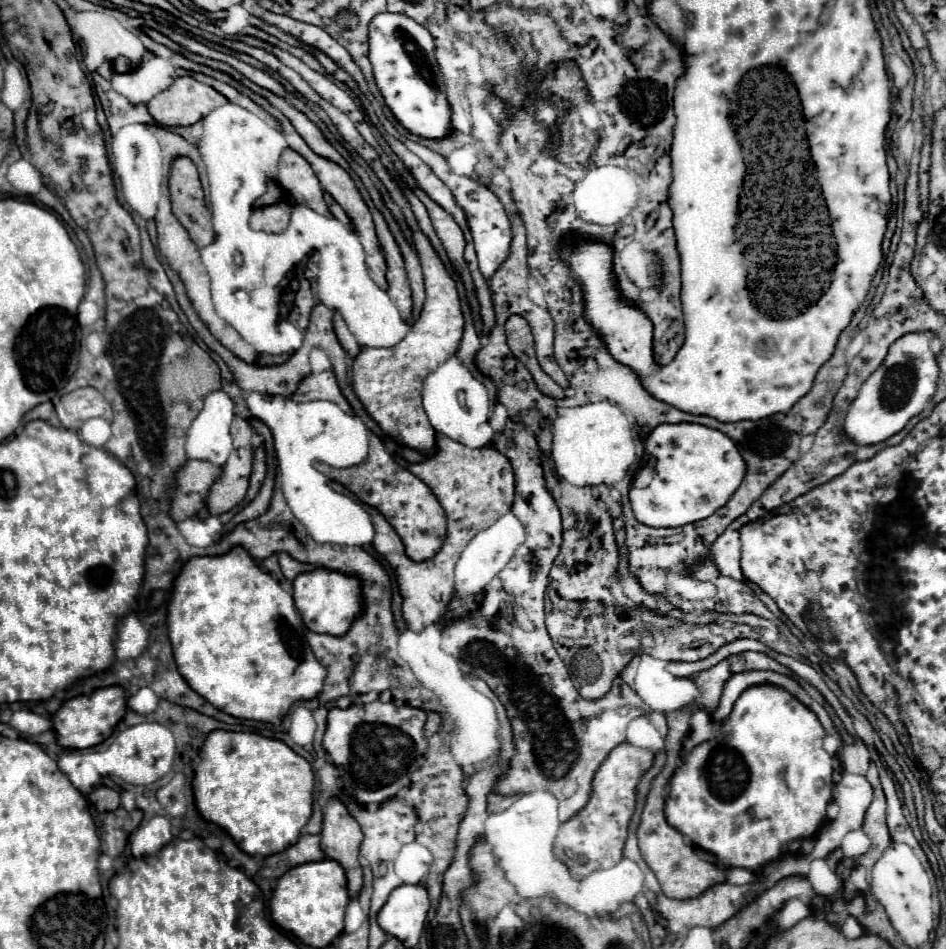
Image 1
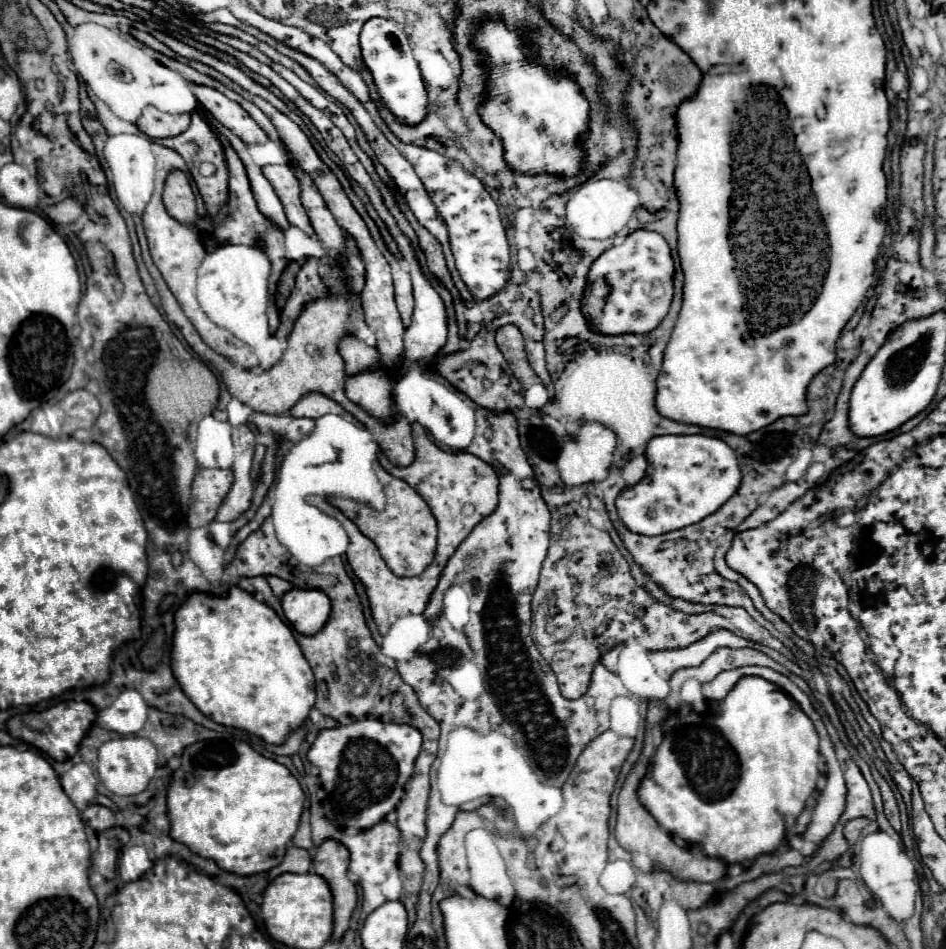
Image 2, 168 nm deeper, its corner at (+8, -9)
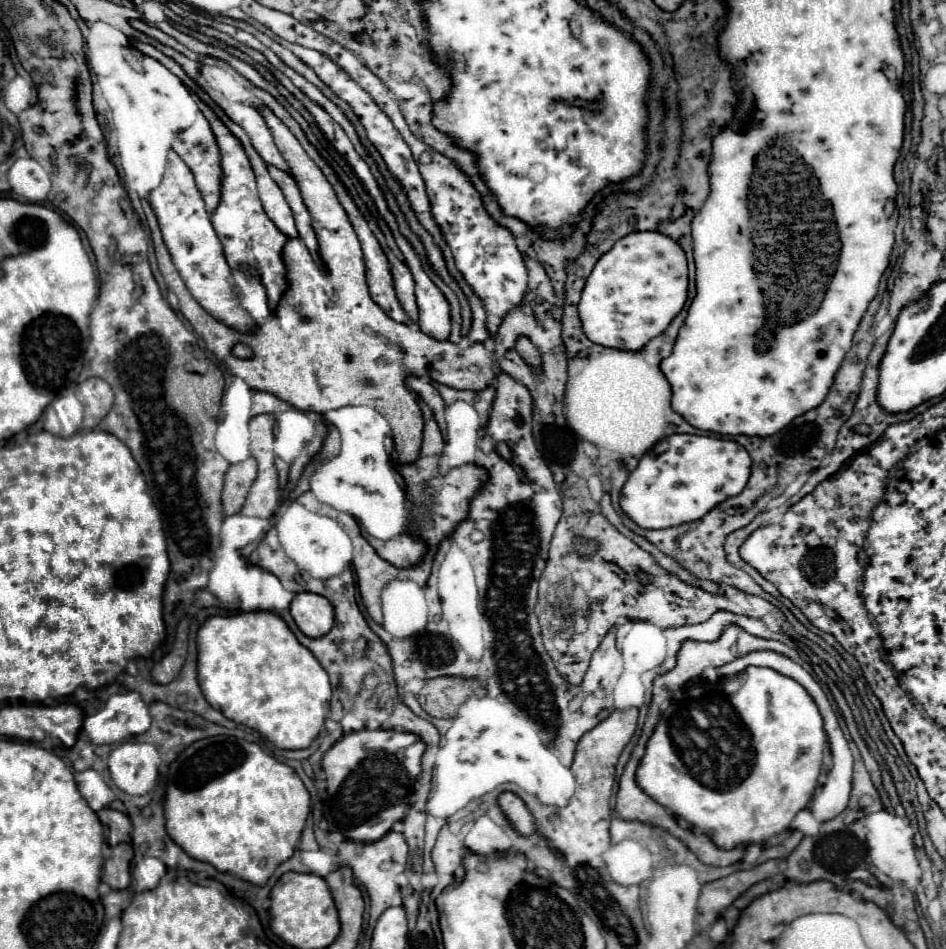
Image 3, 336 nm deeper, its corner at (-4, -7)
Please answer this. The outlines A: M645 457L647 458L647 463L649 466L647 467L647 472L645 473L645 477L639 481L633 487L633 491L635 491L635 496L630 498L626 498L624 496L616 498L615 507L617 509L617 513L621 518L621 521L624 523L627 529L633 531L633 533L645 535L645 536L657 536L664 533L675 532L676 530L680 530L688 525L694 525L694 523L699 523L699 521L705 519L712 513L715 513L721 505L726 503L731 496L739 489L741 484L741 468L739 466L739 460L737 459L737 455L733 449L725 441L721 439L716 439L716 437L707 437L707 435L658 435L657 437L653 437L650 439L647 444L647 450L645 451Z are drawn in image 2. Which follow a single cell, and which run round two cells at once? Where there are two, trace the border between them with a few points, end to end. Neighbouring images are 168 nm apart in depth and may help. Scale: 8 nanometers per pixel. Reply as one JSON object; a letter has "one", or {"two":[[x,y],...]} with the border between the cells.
{"A":"one"}

